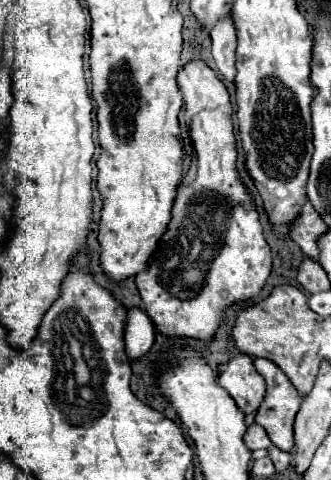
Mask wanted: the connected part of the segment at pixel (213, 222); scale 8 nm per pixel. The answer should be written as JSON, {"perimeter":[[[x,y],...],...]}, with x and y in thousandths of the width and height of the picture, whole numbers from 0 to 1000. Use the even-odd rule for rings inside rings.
{"perimeter":[[[580,125],[544,146],[538,179],[556,200],[556,250],[574,267],[574,288],[592,313],[586,338],[574,338],[574,354],[538,388],[508,479],[489,492],[465,538],[447,546],[447,558],[411,575],[411,596],[429,621],[429,642],[459,663],[483,696],[508,704],[592,704],[622,713],[647,704],[665,679],[665,663],[689,638],[785,617],[816,575],[822,538],[816,517],[792,492],[792,471],[767,421],[713,354],[701,217],[683,179],[610,125]]]}

